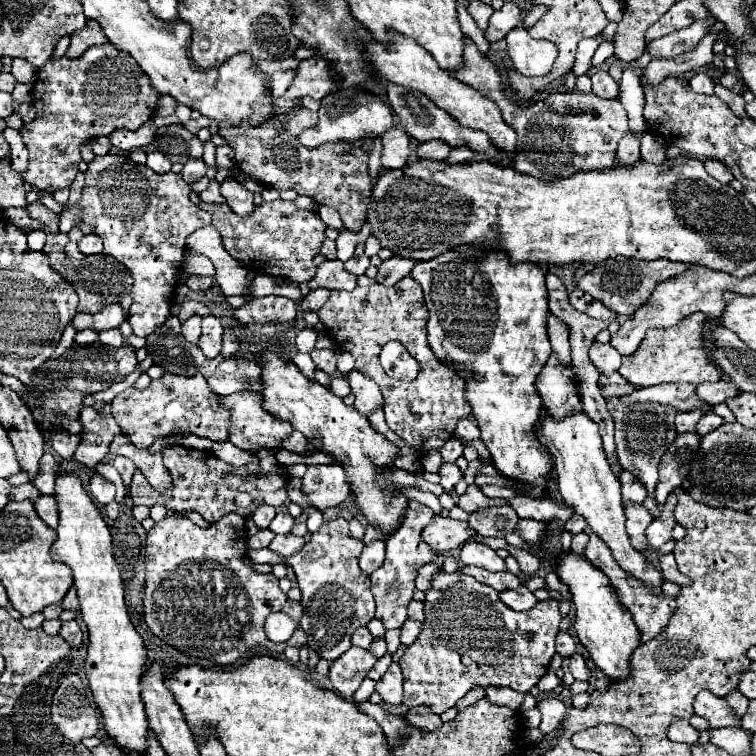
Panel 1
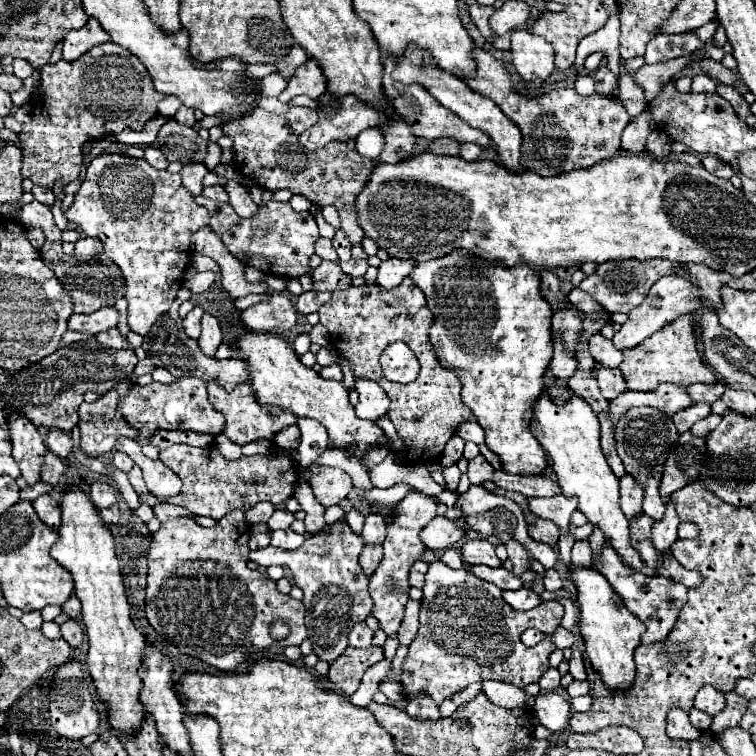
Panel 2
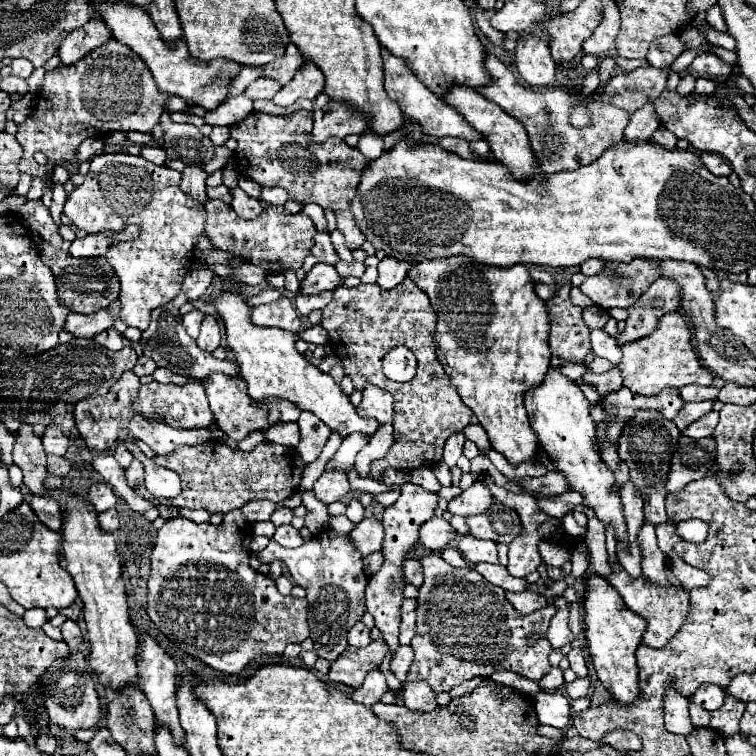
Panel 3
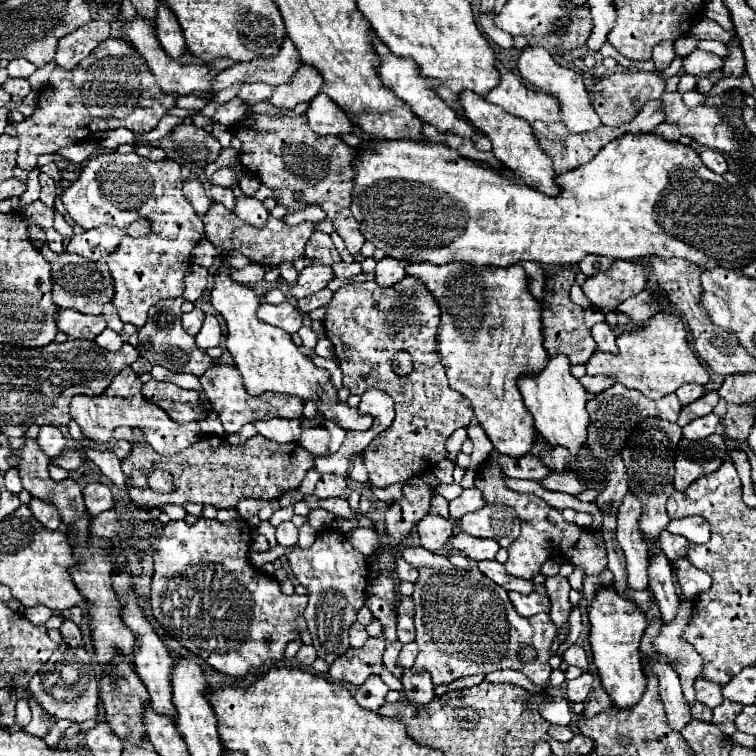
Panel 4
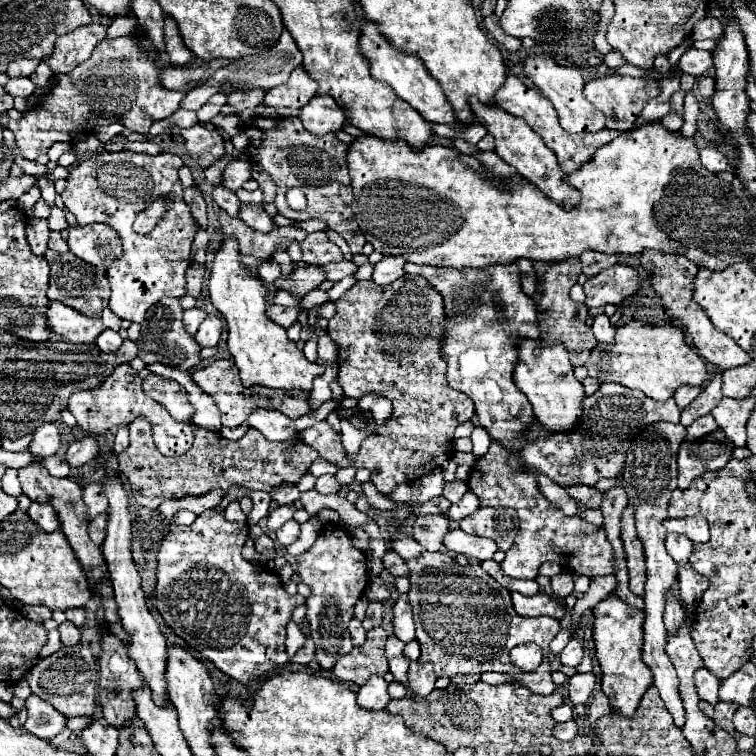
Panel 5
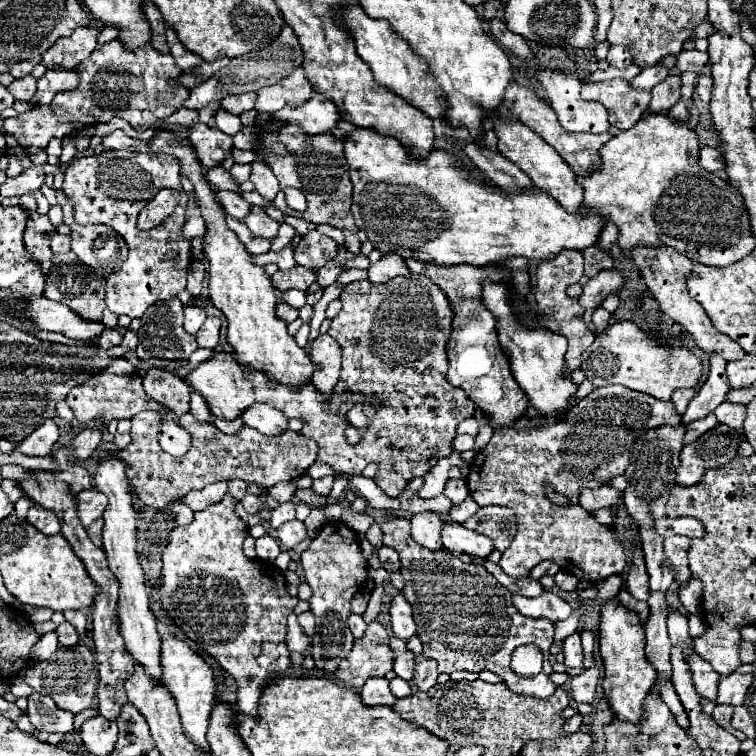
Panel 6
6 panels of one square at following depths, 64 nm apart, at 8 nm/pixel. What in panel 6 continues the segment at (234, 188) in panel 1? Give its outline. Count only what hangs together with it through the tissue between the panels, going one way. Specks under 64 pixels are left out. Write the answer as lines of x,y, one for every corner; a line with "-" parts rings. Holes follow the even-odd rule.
252,206
250,210
252,212
244,218
244,224
252,230
254,236
274,240
276,234
278,234
278,224
260,206

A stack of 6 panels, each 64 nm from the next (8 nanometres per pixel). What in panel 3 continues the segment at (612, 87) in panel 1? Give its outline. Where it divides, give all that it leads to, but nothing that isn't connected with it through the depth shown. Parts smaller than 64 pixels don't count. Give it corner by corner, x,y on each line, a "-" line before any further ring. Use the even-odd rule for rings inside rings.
604,58
602,62
600,62
600,66
598,66
598,74
600,74
600,86
604,86
610,78
612,78
612,74
614,74
614,70
616,70
616,62
612,60
612,58

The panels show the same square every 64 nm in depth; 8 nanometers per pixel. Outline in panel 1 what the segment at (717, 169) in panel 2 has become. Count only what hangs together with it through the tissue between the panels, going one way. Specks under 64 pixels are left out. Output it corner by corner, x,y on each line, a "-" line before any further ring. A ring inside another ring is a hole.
706,160
706,162
704,162
704,166
706,166
708,174
710,174
712,178
716,178
718,182
722,182
722,184
730,184
730,182
734,180
732,172
730,172
724,164
720,164
718,160

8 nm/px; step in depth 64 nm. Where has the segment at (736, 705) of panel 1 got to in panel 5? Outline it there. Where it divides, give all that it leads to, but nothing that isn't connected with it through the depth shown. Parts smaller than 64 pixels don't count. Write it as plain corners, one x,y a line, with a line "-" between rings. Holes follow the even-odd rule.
718,702
718,704
714,706
714,718
712,718
712,720
714,720
722,730
730,732
731,735
736,732
734,724
732,724
732,716
734,716
736,708
738,708
738,706
728,704
728,702

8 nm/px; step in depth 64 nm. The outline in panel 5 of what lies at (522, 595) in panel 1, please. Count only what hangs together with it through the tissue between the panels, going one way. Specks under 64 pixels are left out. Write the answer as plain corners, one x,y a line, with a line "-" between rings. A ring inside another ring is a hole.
512,592
512,604
514,610
520,616
552,616
556,620
562,620
566,614
566,608
562,608
552,596
548,594
534,594
534,596
522,596
518,592

